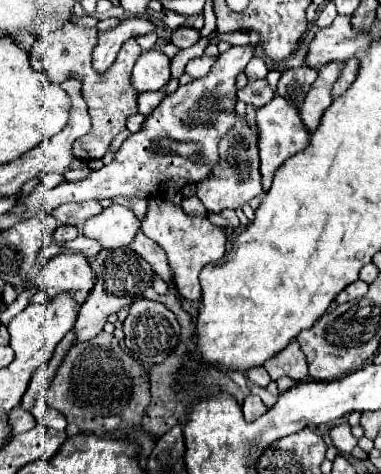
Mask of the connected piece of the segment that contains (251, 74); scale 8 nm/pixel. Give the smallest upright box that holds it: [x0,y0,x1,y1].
[244,56,268,80]

